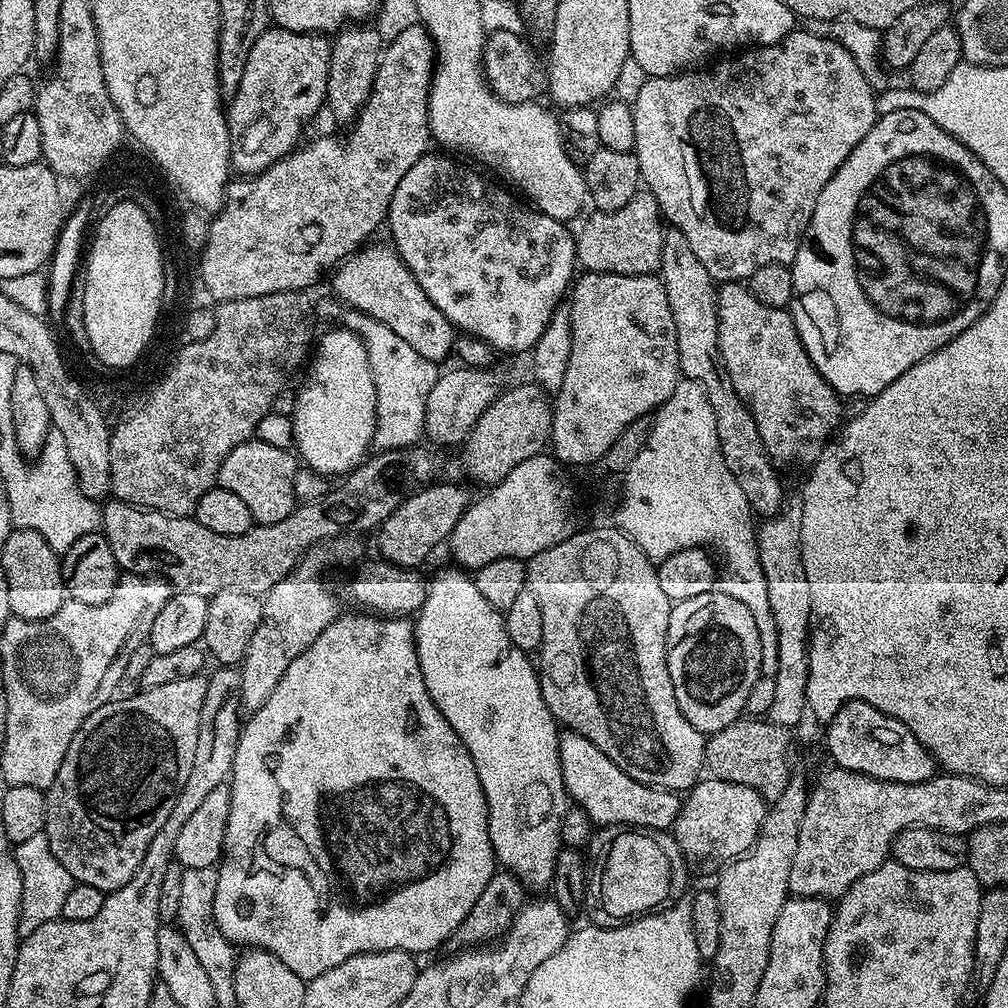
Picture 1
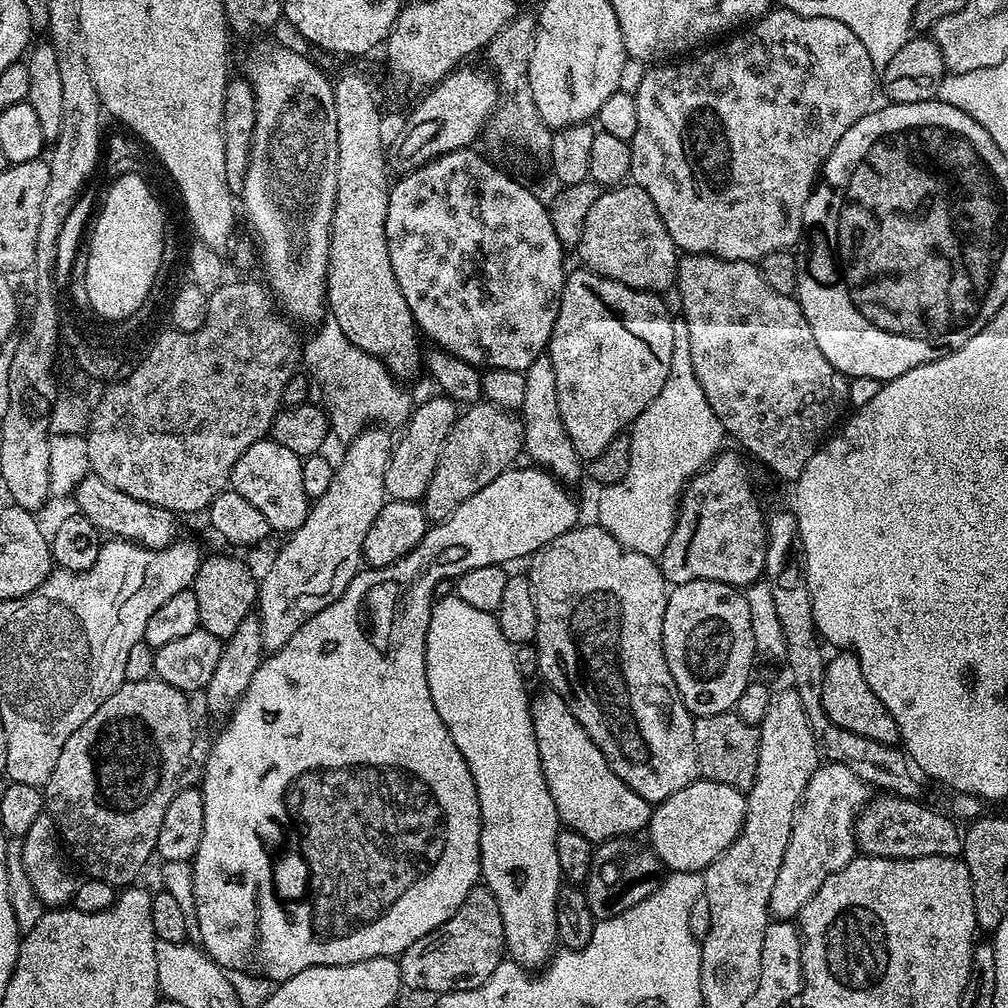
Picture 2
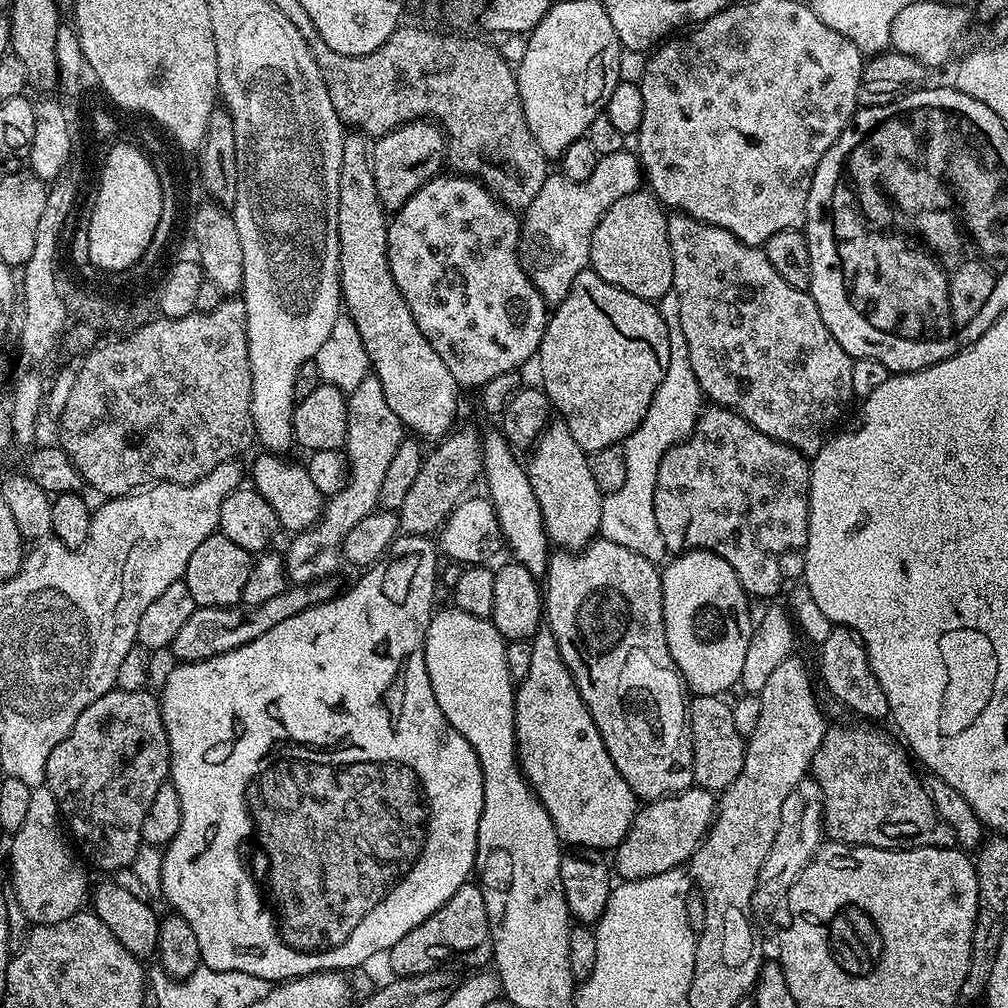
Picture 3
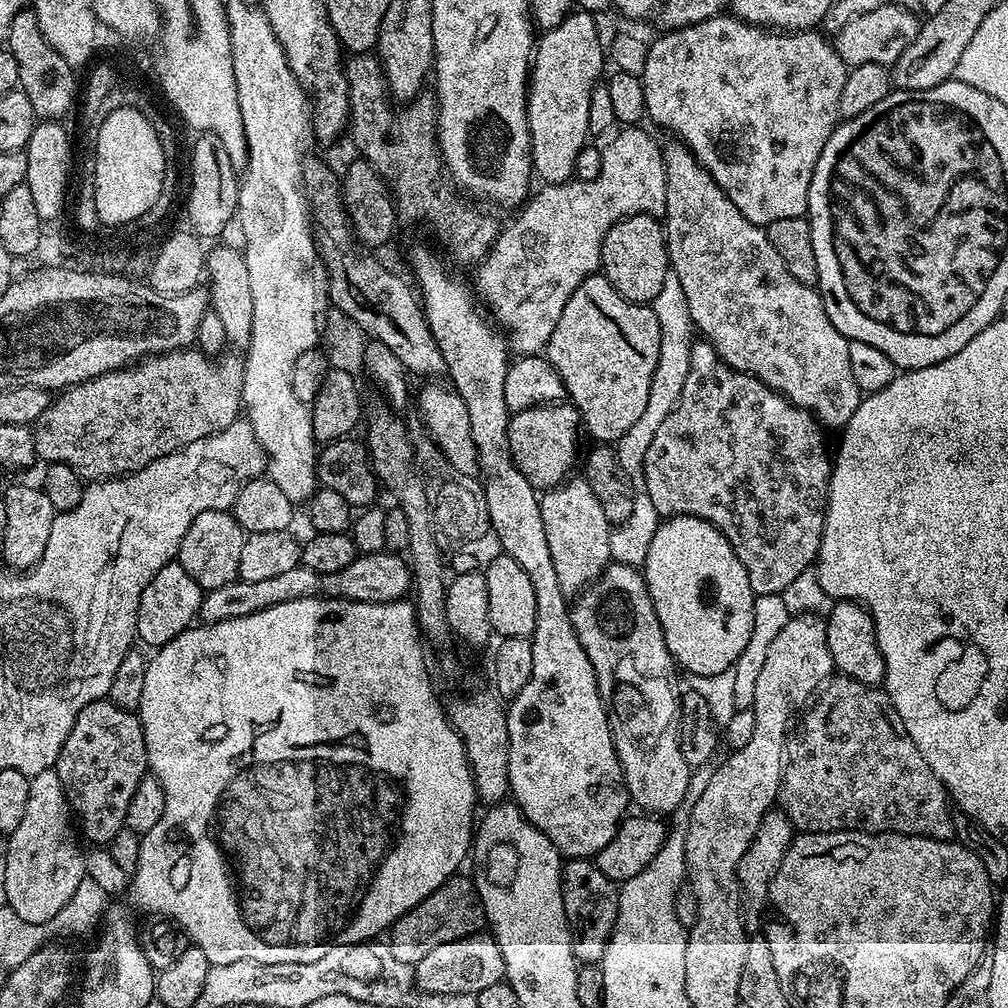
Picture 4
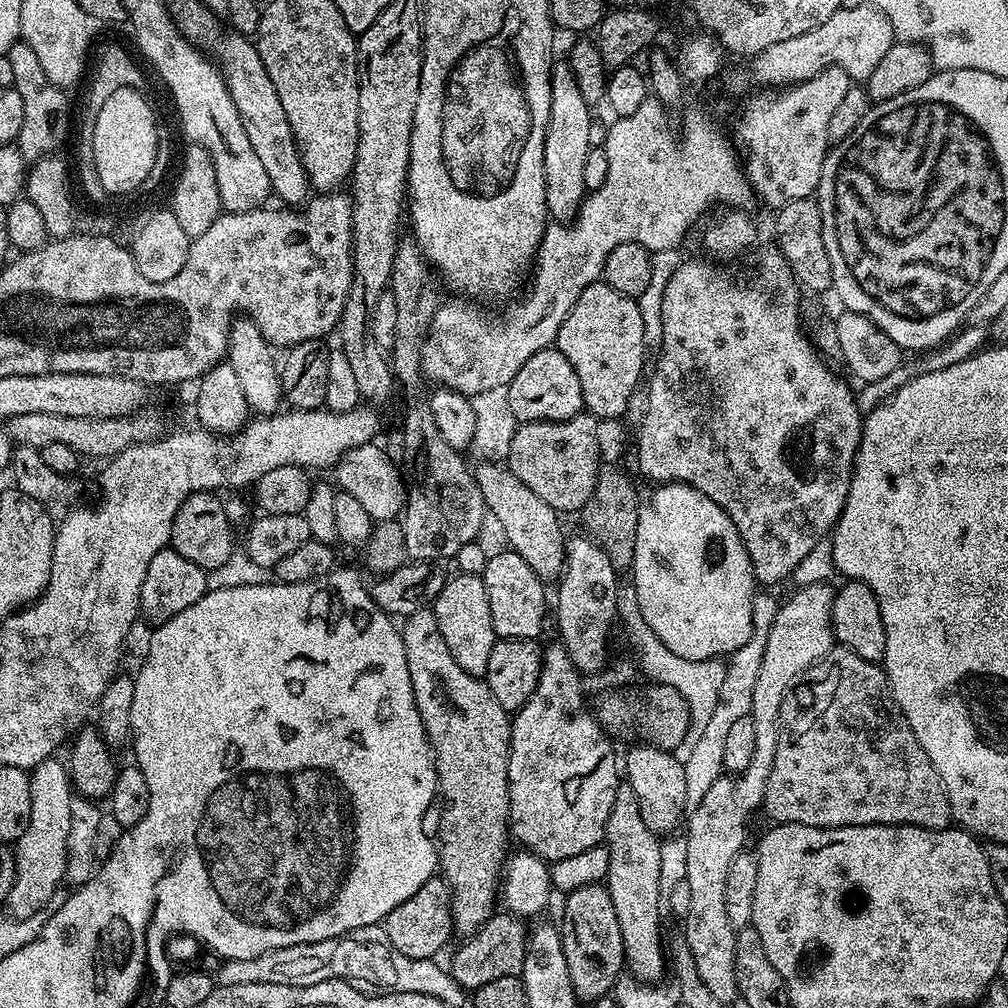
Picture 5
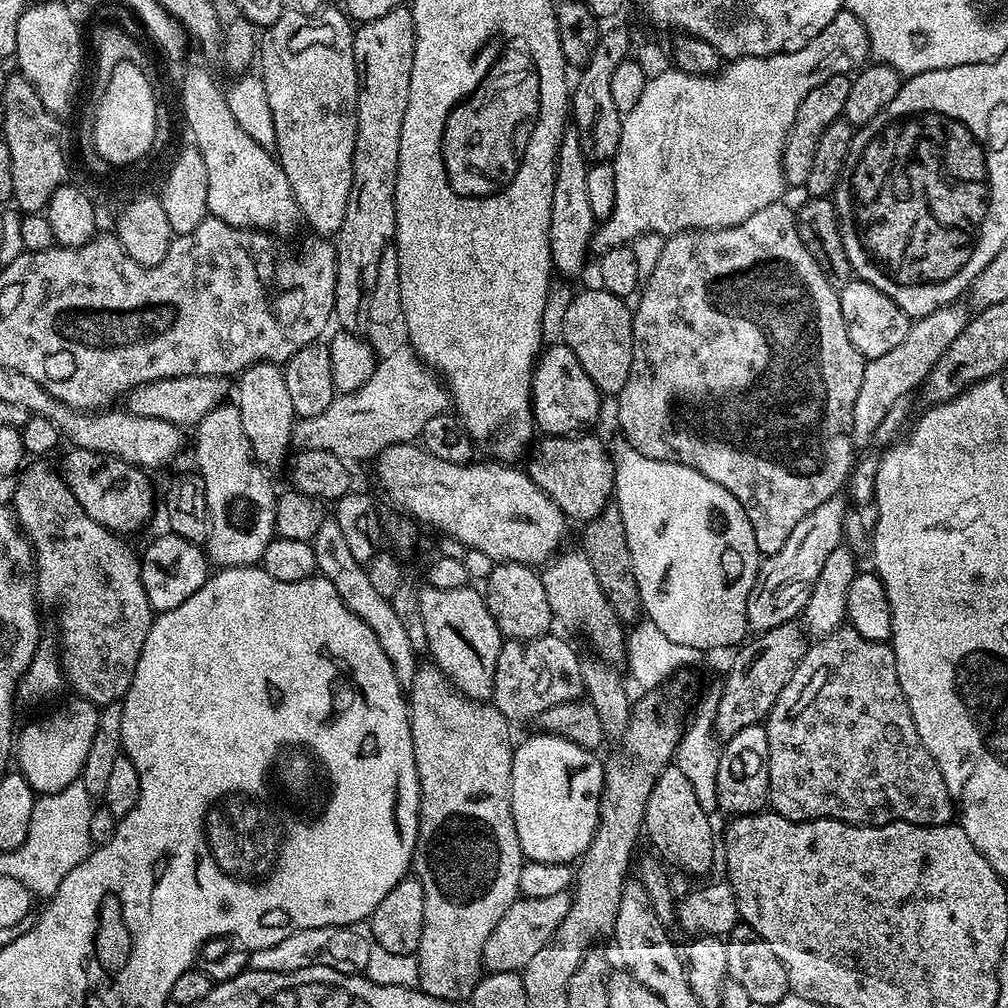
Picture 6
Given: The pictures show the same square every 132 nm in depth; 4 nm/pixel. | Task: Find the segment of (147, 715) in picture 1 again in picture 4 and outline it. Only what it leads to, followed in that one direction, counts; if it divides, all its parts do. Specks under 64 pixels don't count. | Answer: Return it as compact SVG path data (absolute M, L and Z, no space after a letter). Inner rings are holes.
M107 698L90 702L90 706L83 708L74 718L74 726L70 726L66 742L62 742L62 750L58 754L55 767L62 790L68 799L71 814L78 821L79 831L81 828L86 839L102 846L108 846L124 828L126 806L130 806L130 798L134 798L138 782L142 782L148 771L146 742L139 715L127 708L119 708Z

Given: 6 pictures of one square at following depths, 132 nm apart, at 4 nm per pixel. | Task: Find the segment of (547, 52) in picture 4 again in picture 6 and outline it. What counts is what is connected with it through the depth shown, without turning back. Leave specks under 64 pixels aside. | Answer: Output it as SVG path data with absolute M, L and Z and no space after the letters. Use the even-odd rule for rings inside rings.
M574 130L565 131L556 155L554 198L550 206L550 254L552 266L564 276L576 276L588 260L588 247L592 244L592 227L597 227L594 214L590 214L590 194L586 191L586 174L590 162L584 156L580 136Z

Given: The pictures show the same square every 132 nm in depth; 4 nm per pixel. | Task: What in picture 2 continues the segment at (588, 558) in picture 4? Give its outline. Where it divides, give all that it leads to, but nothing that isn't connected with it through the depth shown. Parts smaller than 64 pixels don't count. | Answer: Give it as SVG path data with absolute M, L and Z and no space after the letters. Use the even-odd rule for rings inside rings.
M548 355L539 356L524 372L526 378L526 394L522 398L522 406L518 409L524 421L523 451L533 465L551 472L557 480L565 485L573 486L586 472L579 454L574 450L574 442L570 442L570 434L566 434L566 426L562 422L562 410L558 410L558 378L554 378L554 362Z

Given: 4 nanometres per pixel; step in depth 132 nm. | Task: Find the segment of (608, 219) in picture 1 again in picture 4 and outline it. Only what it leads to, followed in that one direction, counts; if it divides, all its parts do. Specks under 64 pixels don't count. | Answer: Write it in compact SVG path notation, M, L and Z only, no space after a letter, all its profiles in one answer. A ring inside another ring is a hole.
M627 216L624 220L612 225L600 247L600 267L602 275L626 298L635 304L651 305L664 292L664 283L670 280L670 265L668 262L668 238L664 225L655 216Z

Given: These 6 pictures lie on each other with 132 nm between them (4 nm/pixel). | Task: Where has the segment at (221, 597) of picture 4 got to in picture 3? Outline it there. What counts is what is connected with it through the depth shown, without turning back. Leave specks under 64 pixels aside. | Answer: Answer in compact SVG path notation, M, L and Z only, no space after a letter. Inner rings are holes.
M313 580L310 584L297 584L284 589L276 598L270 598L270 602L262 602L262 606L250 608L247 606L233 606L230 608L196 608L190 618L178 630L178 638L174 638L170 652L177 657L177 661L185 664L193 664L199 660L209 660L218 654L226 654L238 646L246 646L246 642L254 642L254 638L262 638L270 626L278 626L286 618L294 618L302 610L311 608L314 604L321 604L332 600L338 594L337 581Z

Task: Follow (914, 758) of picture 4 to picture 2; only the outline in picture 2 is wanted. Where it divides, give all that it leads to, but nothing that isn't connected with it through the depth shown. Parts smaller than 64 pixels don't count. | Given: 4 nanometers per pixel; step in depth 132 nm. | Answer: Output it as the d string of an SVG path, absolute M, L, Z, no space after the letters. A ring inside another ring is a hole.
M880 794L869 799L856 818L856 843L861 853L888 856L891 860L909 860L927 856L959 857L964 851L962 828L951 815L943 816L927 808L916 798Z

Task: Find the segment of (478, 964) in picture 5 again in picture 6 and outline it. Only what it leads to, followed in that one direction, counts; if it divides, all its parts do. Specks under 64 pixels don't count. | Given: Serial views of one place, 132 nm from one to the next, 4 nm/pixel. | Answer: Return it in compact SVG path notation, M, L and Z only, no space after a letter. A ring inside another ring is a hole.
M572 892L553 894L547 898L518 898L506 914L490 930L490 938L486 938L486 946L482 950L482 962L488 972L520 972L550 942L554 930L562 926L562 918L572 905Z

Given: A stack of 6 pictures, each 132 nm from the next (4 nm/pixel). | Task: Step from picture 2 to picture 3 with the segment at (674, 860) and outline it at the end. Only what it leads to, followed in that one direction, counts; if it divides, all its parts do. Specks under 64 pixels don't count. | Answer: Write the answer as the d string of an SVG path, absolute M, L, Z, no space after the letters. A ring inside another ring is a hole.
M693 786L677 795L645 803L637 811L626 838L622 838L614 850L615 875L621 881L637 880L650 878L654 874L666 874L666 870L687 865L712 825L716 801L713 793Z

